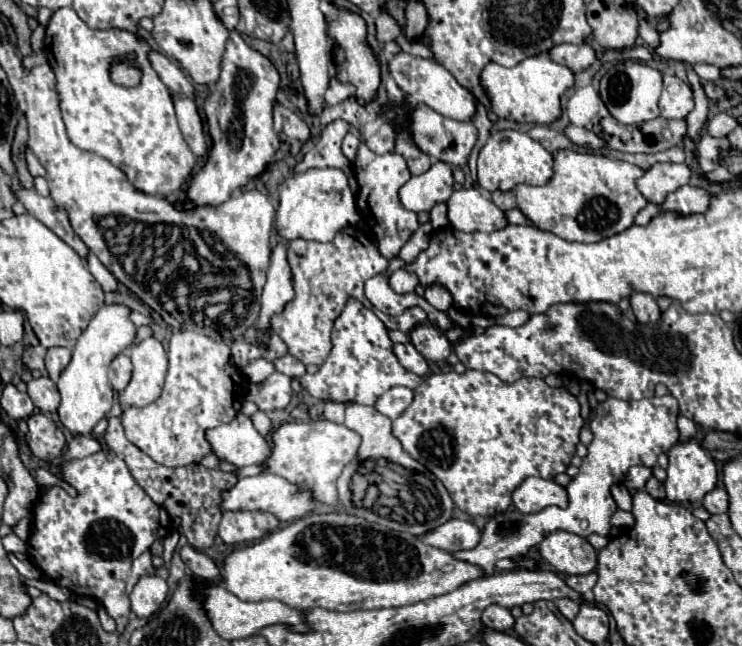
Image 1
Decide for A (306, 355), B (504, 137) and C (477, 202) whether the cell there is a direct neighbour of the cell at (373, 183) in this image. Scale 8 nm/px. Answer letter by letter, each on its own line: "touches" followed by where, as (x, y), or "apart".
A: touches (381, 253)
B: apart
C: apart

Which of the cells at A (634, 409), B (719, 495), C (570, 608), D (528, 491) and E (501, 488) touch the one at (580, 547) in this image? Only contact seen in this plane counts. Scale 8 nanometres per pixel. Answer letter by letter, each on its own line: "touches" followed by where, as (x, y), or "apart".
A: touches (562, 530)
B: apart
C: apart
D: apart
E: apart

